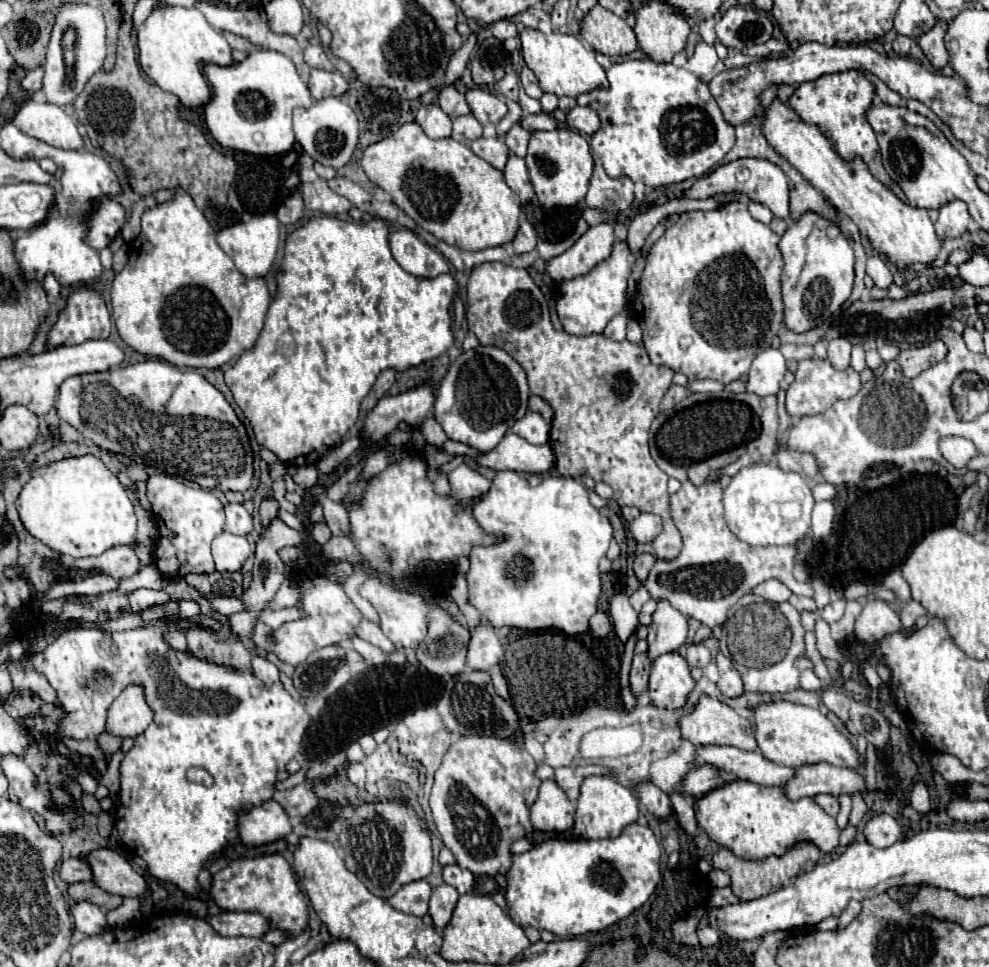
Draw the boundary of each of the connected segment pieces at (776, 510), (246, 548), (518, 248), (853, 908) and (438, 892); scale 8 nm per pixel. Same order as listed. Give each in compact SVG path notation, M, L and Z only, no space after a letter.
M754 463L738 471L724 491L724 519L730 531L750 545L790 545L810 531L812 489L802 473L782 471L776 463Z
M224 531L212 541L212 555L216 571L240 571L244 561L252 555L252 549L246 537Z
M522 215L520 217L520 225L518 225L518 233L516 237L512 239L512 249L514 253L528 253L536 247L536 241L538 241L538 235L534 231L534 227L526 221L526 217Z
M852 899L852 901L848 903L848 907L842 911L842 915L840 915L840 925L838 925L838 927L840 927L840 929L846 927L860 911L862 911L862 903L856 901L856 899Z
M442 883L442 885L434 887L432 897L430 897L428 915L432 917L432 921L434 921L438 931L442 931L448 925L458 897L460 897L458 891L452 885L448 885L448 883Z

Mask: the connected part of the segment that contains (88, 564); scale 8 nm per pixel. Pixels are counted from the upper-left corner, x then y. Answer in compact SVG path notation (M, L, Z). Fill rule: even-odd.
M112 547L96 559L94 557L76 559L76 561L72 561L72 565L76 565L78 569L84 569L84 571L100 569L100 573L106 573L106 575L114 577L116 581L120 581L120 579L134 575L140 567L140 561L132 547Z

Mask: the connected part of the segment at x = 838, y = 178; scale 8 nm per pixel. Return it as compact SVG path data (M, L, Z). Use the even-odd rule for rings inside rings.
M774 99L764 113L758 113L758 119L760 131L774 147L774 151L788 159L788 163L798 169L812 187L822 191L840 213L850 217L858 225L860 233L872 243L872 247L888 255L888 259L894 261L898 267L906 267L912 263L928 265L936 259L942 241L934 233L928 211L912 207L908 201L898 199L884 183L880 183L870 173L862 157L840 157L832 145L832 139L824 135L818 125L804 123L792 111L792 107L788 103L782 103L780 99Z

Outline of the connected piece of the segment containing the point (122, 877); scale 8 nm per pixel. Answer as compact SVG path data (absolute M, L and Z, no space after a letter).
M94 849L88 855L82 855L82 859L88 863L92 877L98 887L102 887L108 893L116 893L122 897L136 895L146 897L148 895L148 883L142 875L138 875L130 863L120 857L112 849Z

